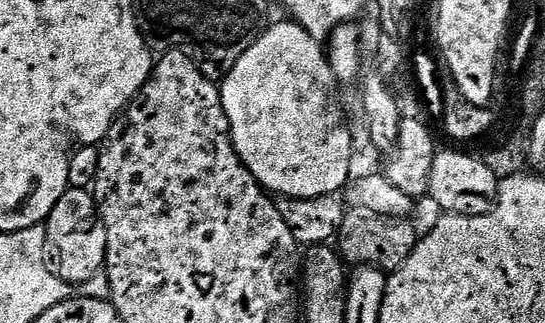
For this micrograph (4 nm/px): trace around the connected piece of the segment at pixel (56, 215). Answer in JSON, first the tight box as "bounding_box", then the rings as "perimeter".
{"bounding_box":[44,187,107,285],"perimeter":[[[70,187],[51,211],[48,219],[44,223],[44,227],[50,235],[51,252],[57,259],[57,268],[62,272],[63,279],[68,284],[76,285],[76,283],[86,283],[92,280],[97,272],[99,274],[105,268],[107,229],[101,221],[98,203],[95,201],[95,197],[91,190],[87,189],[86,191],[84,189]]]}

